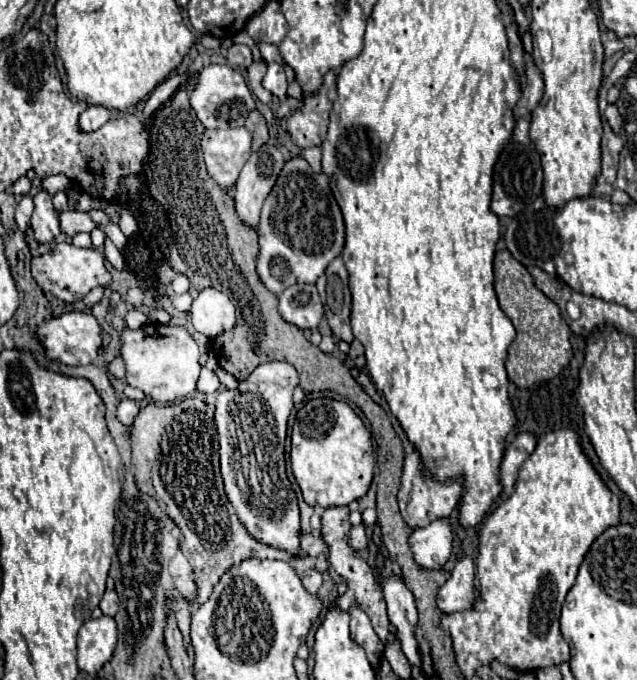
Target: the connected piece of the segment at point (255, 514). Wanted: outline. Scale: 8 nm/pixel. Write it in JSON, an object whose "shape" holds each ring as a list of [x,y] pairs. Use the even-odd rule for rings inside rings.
{"shape":[[[263,363],[245,381],[240,382],[240,389],[229,393],[231,397],[219,397],[221,403],[217,403],[215,413],[225,493],[235,507],[239,521],[259,543],[283,549],[287,553],[301,551],[299,505],[285,469],[287,419],[293,409],[293,389],[297,385],[299,375],[291,363]],[[241,392],[255,395],[253,403],[241,403]],[[237,409],[249,409],[249,413],[235,413]]]}

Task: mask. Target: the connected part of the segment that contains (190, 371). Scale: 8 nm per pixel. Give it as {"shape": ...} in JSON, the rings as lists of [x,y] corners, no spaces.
{"shape":[[[149,323],[137,331],[125,329],[121,333],[121,355],[127,365],[127,383],[145,391],[161,403],[173,403],[189,397],[197,389],[197,379],[201,373],[199,347],[185,327]]]}

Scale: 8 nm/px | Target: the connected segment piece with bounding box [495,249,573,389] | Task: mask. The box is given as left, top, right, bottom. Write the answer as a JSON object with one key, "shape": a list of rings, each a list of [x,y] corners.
{"shape":[[[507,249],[495,253],[495,293],[501,309],[513,321],[517,329],[517,337],[509,347],[509,357],[505,361],[509,379],[519,387],[527,389],[539,381],[549,381],[561,373],[563,367],[569,365],[571,353],[571,329],[561,315],[557,303],[553,303],[543,291],[535,287],[533,275],[511,257]]]}

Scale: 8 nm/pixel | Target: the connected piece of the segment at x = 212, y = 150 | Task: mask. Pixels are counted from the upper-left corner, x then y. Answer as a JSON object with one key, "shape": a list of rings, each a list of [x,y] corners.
{"shape":[[[245,127],[209,129],[201,145],[209,175],[221,187],[233,187],[245,161],[251,157],[251,133]]]}

